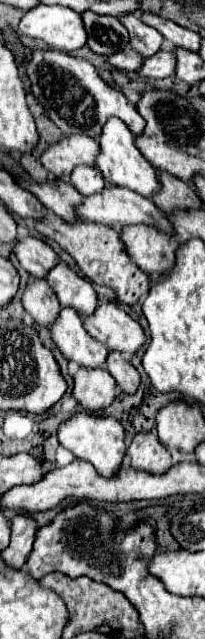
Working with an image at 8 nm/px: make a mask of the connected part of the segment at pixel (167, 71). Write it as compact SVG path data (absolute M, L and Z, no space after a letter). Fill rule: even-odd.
M162 47L160 53L144 59L140 75L162 79L162 77L170 77L174 71L176 71L176 55L172 53L172 49Z

